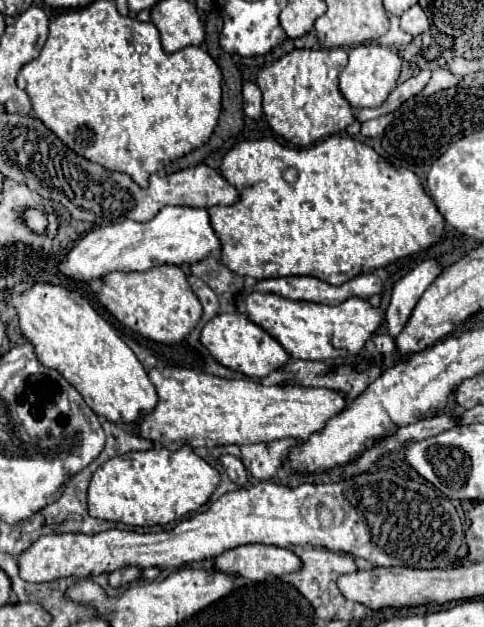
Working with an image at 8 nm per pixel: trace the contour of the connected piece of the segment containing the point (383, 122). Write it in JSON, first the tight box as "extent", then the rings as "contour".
{"extent":[362,113,392,139],"contour":[[[392,113],[390,115],[386,115],[386,117],[378,117],[378,119],[374,119],[374,121],[366,121],[364,125],[362,125],[362,137],[370,137],[370,139],[374,139],[374,137],[378,137],[384,129],[386,129],[386,125],[392,121]]]}

